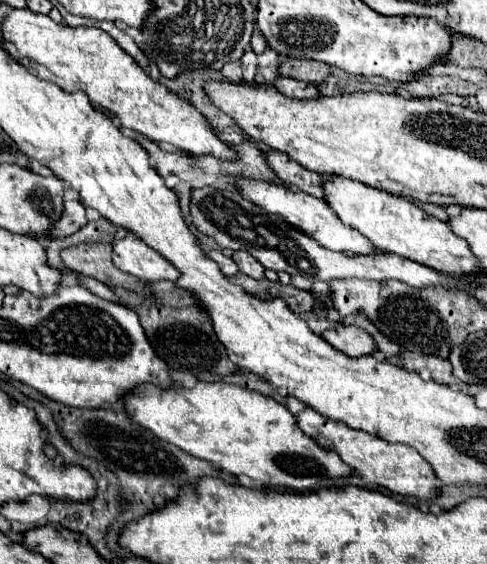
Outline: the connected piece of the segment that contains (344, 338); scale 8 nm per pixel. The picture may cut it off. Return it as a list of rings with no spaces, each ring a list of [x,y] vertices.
[[[340,325],[336,329],[328,329],[322,333],[322,337],[336,347],[338,351],[350,355],[350,357],[362,357],[362,355],[372,355],[376,351],[374,339],[358,327],[348,327]]]

